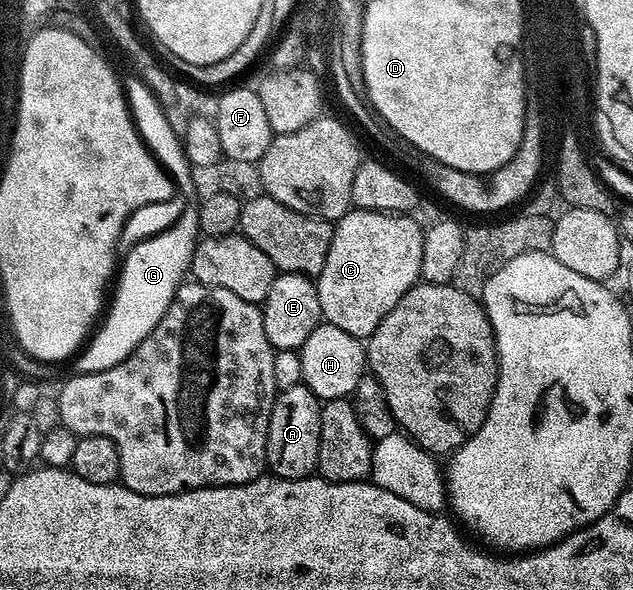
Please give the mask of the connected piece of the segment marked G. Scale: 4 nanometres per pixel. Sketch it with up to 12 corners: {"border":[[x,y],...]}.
{"border":[[196,207],[123,256],[120,284],[75,356],[118,365],[158,325],[189,274]]}

